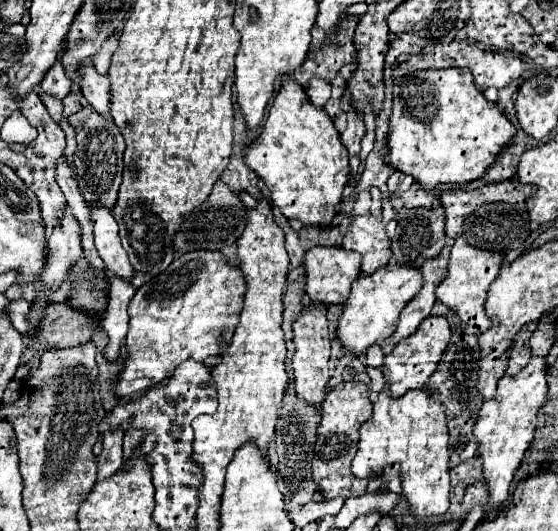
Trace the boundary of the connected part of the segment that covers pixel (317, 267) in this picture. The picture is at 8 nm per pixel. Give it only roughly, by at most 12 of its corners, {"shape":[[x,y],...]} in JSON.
{"shape":[[344,248],[306,252],[306,294],[344,304],[362,256]]}

